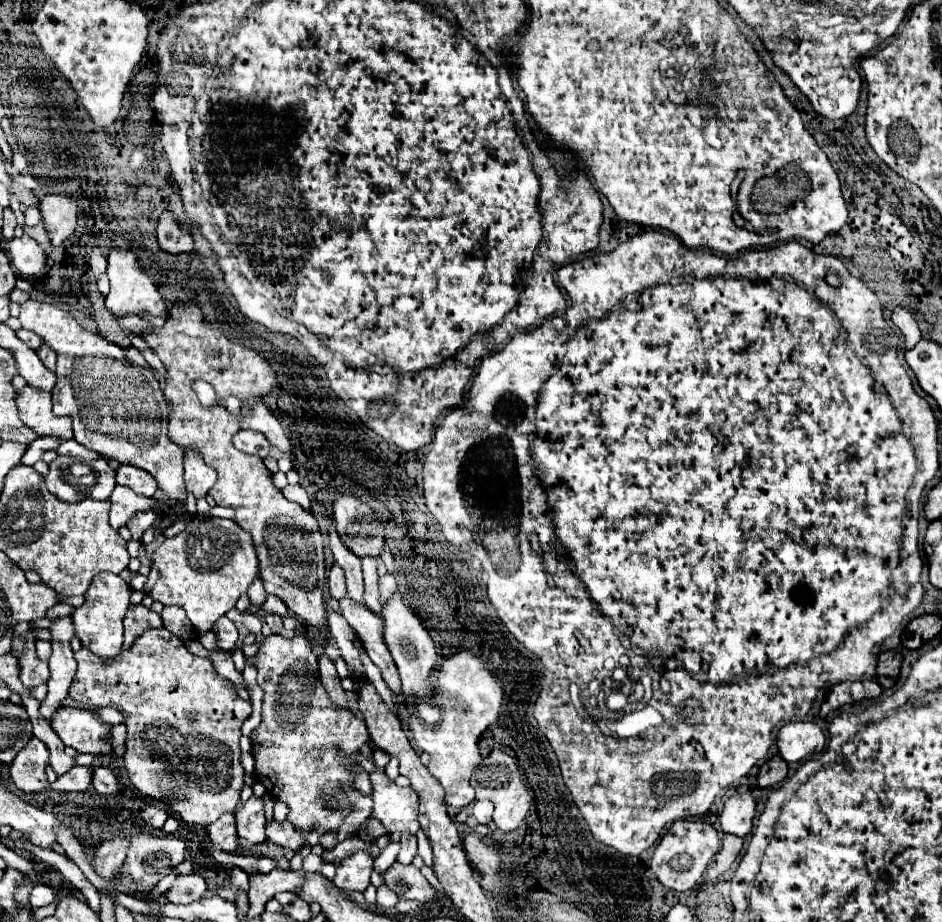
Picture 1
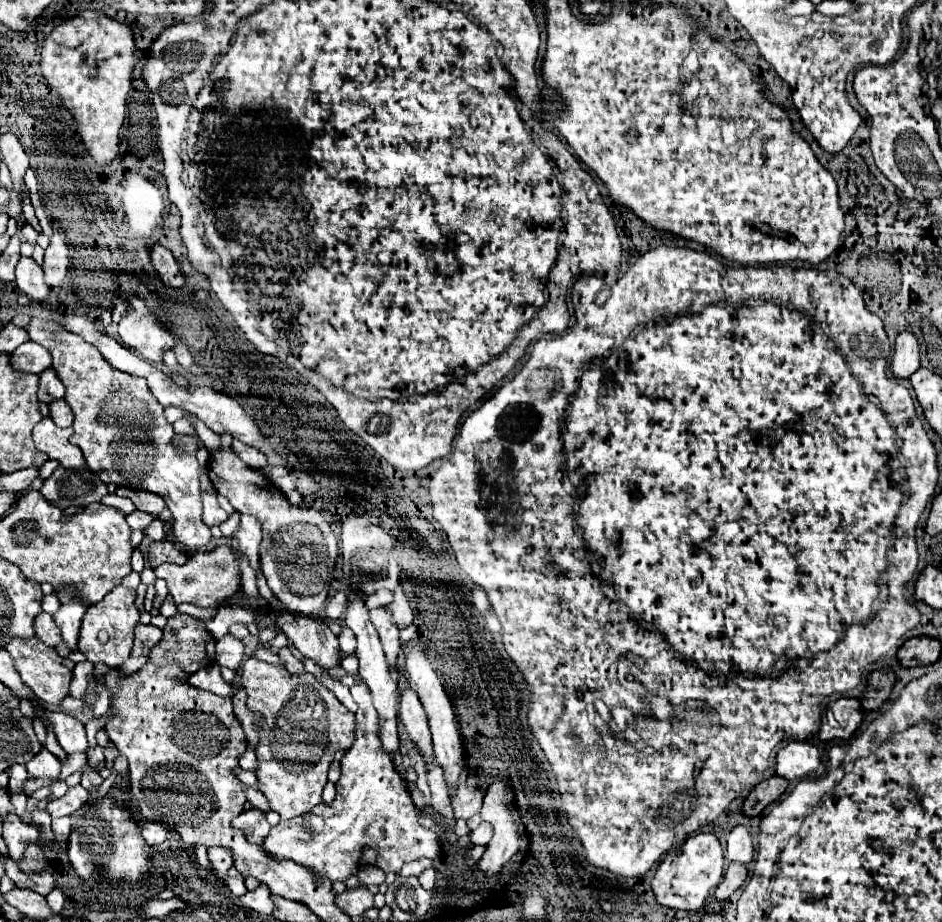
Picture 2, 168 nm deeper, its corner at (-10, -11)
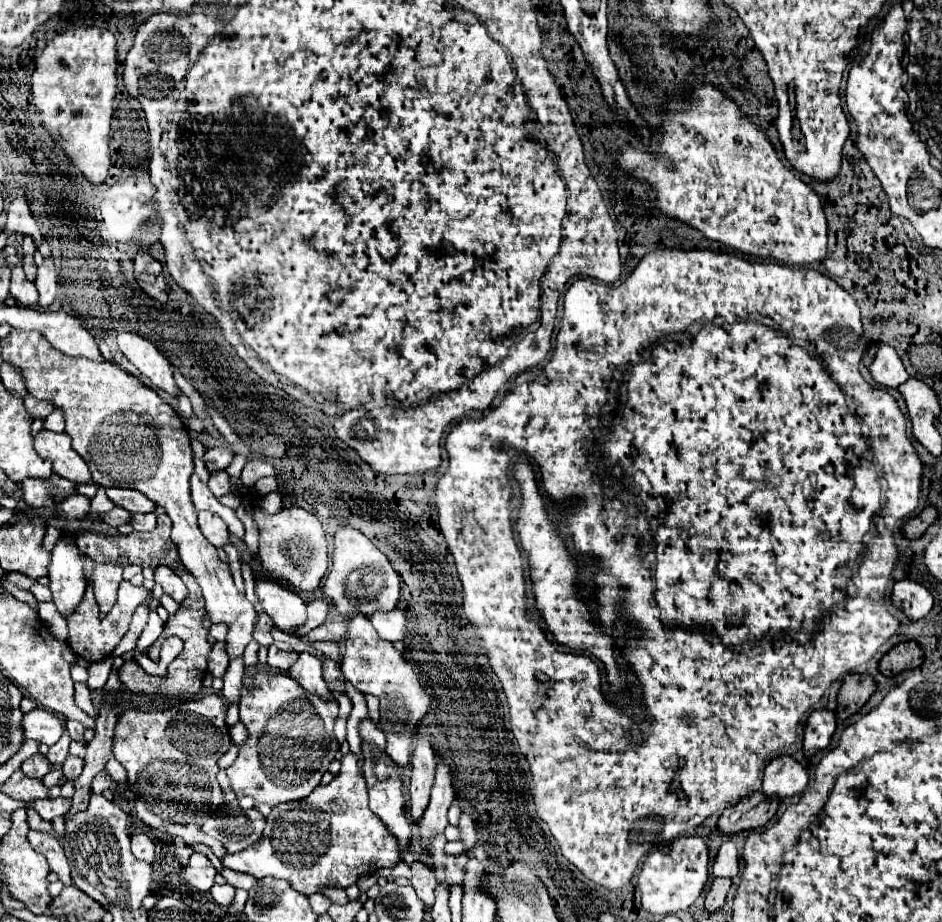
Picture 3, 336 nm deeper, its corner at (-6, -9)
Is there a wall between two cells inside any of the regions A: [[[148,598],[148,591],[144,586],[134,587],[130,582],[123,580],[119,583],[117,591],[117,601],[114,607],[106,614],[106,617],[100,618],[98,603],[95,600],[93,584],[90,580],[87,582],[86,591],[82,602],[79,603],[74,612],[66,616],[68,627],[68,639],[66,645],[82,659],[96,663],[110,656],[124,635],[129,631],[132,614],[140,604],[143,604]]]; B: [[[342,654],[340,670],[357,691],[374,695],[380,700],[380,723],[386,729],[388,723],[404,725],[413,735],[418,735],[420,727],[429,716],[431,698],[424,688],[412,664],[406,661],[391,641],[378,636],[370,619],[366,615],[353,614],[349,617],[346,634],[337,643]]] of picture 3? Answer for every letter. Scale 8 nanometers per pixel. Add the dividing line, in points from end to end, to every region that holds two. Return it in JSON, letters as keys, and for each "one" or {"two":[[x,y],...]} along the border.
{"A":"one","B":"one"}

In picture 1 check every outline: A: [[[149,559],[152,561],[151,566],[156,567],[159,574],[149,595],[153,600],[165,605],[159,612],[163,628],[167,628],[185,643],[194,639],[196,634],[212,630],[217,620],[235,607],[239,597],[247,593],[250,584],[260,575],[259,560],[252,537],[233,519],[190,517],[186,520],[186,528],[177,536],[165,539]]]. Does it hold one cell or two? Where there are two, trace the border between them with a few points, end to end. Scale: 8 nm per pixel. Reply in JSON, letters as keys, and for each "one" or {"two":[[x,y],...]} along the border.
{"A":{"two":[[165,605],[178,605],[185,612],[187,620],[196,633]]}}

